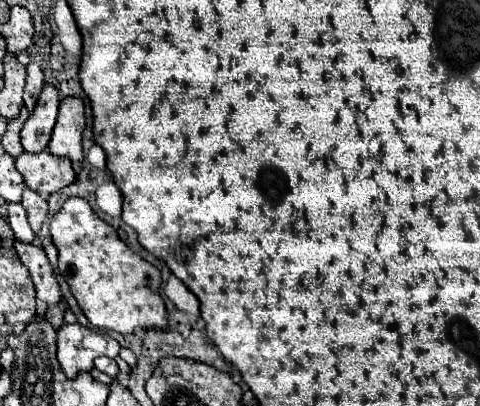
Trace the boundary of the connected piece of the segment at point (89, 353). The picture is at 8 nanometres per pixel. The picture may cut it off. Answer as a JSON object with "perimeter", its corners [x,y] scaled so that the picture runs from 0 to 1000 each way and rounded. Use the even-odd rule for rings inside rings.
{"perimeter":[[[131,798],[119,813],[119,887],[135,916],[140,931],[160,931],[165,916],[185,916],[194,901],[194,887],[202,877],[248,877],[248,842],[235,837],[231,828],[215,828],[206,837],[206,862],[202,862],[202,818],[169,803],[169,798]],[[223,837],[231,847],[223,847]],[[235,852],[235,857],[223,857]]]}

